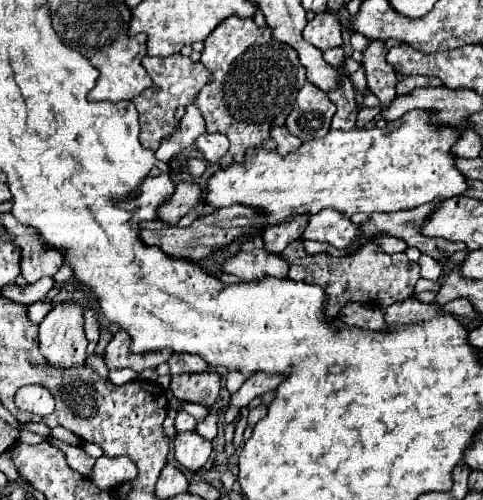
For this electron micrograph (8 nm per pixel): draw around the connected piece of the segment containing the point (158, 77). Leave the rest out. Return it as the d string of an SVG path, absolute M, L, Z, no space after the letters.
M180 53L164 57L164 59L144 57L142 65L148 71L148 75L152 77L154 87L146 89L140 97L134 99L134 105L140 113L140 143L142 143L142 147L156 151L160 145L160 139L168 137L176 129L176 123L178 123L174 119L176 109L186 107L194 101L198 91L210 81L210 73L202 67L202 63L192 63L190 57L184 57Z

